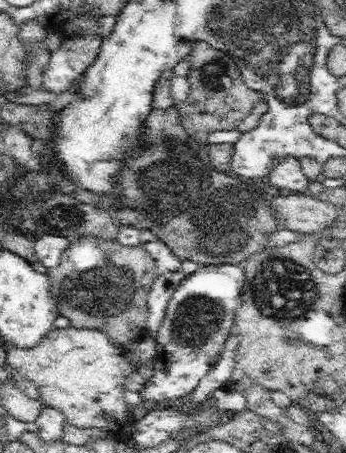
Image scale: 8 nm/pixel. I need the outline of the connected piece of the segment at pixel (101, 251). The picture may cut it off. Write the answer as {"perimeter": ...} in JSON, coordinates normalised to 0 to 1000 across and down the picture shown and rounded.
{"perimeter":[[[234,521],[202,534],[171,585],[139,594],[133,607],[173,695],[197,700],[211,724],[309,726],[338,740],[338,759],[379,757],[419,735],[425,678],[419,667],[393,664],[390,651],[413,656],[436,640],[451,616],[448,581],[448,570],[408,541],[367,545],[335,528]]]}

